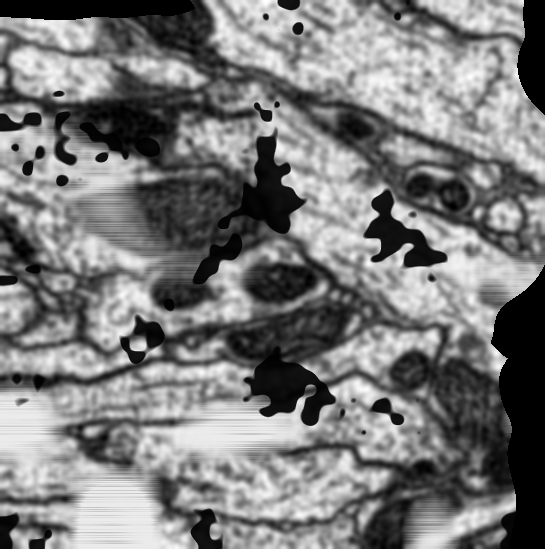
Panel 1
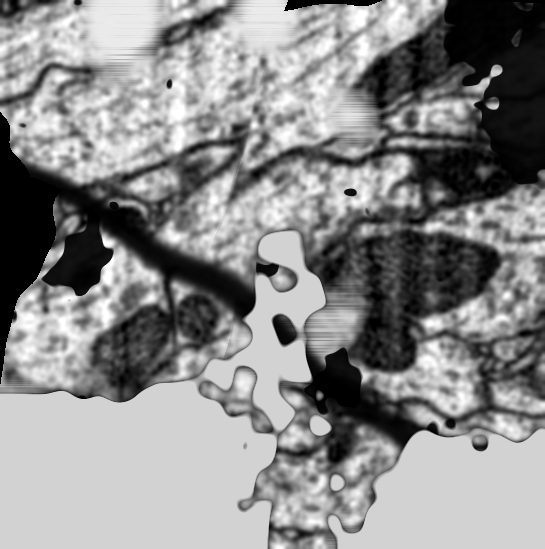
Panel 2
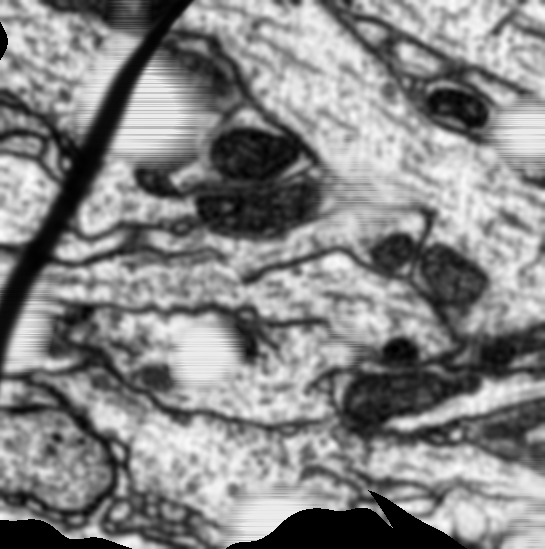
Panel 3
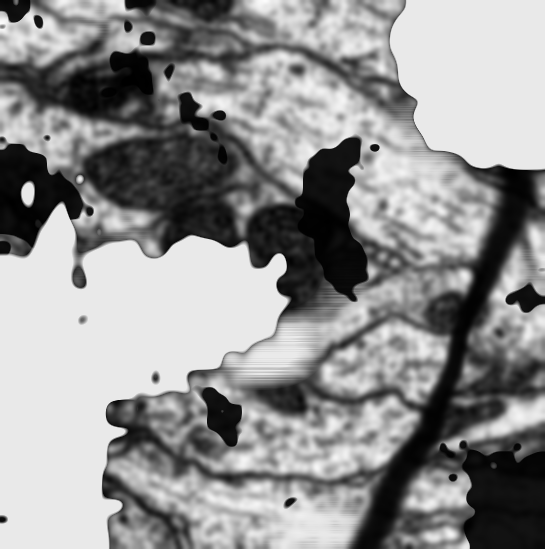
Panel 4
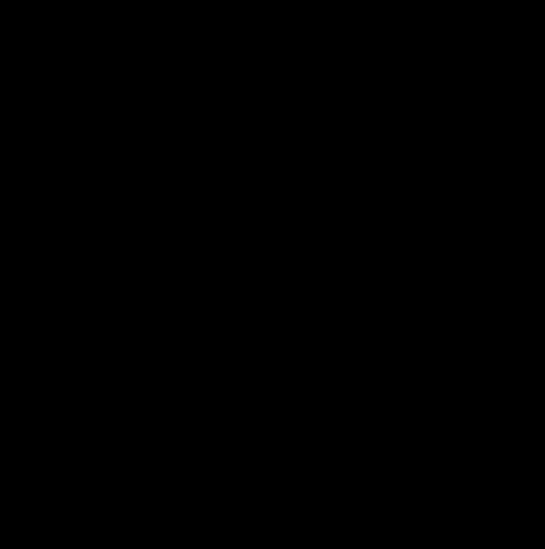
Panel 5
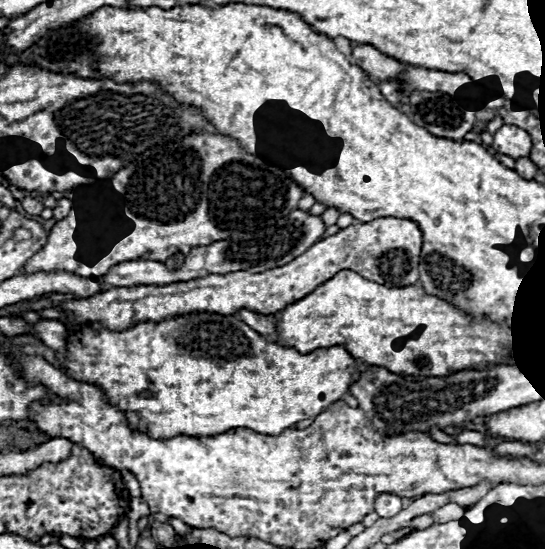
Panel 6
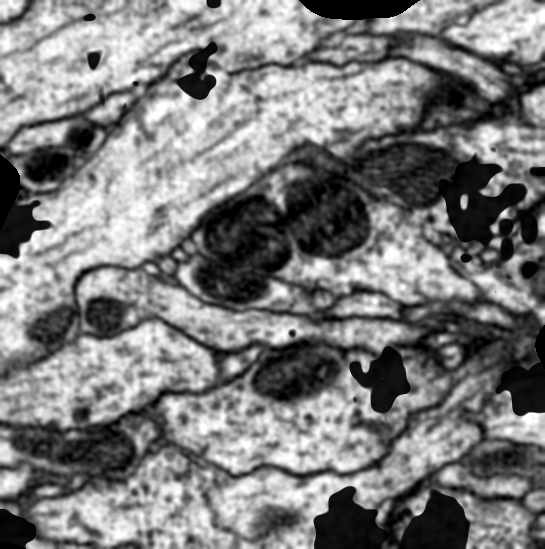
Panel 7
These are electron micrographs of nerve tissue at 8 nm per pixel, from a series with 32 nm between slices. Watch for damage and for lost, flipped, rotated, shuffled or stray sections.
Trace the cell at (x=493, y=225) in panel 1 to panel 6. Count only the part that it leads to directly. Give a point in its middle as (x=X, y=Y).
(x=511, y=141)

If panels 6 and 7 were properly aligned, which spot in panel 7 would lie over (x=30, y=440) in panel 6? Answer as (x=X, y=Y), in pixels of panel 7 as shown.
(x=480, y=463)

